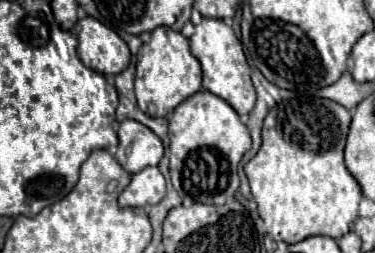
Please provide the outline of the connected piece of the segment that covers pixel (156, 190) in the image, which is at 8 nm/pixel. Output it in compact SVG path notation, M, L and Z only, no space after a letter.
M145 168L131 176L127 188L119 194L121 208L145 208L159 204L167 192L165 178L159 168Z

